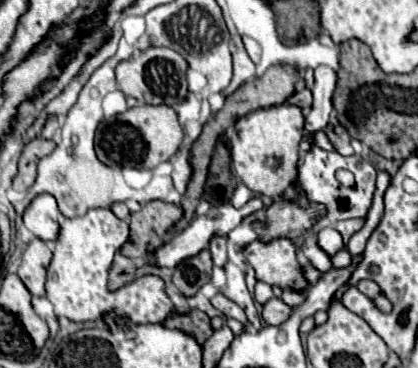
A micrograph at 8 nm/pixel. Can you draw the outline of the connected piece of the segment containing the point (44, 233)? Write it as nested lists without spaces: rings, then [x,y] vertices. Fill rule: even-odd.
[[[51,194],[37,196],[23,214],[25,226],[41,240],[57,240],[59,236],[59,206]]]

